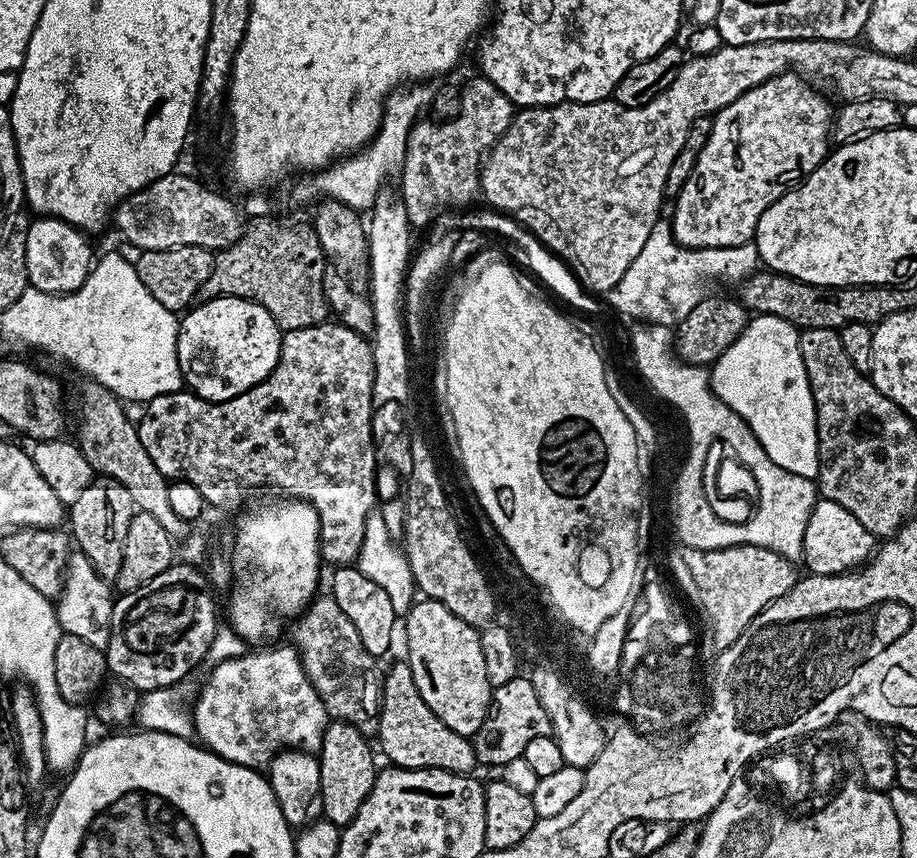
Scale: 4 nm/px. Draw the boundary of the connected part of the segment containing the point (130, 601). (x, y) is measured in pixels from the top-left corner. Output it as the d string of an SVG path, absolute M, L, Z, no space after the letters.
M183 562L173 563L172 567L162 570L154 582L146 582L146 586L138 590L117 595L112 605L112 629L106 649L109 673L141 693L170 687L191 677L192 671L205 663L205 656L214 640L218 625L215 598L205 573L199 567L196 569L191 563Z

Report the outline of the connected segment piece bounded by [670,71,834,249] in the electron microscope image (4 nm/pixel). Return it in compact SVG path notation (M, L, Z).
M783 72L780 76L770 78L734 98L730 106L726 106L721 112L712 116L712 129L706 146L702 146L702 154L698 154L698 162L690 174L690 178L682 186L682 190L674 197L676 209L670 214L673 238L684 248L708 248L708 247L736 247L739 244L751 241L756 235L756 227L762 218L762 214L780 196L785 196L789 188L800 183L805 176L809 176L819 164L821 164L830 151L830 133L834 119L834 108L828 105L829 97L821 89L812 87L803 76L797 76L795 72Z

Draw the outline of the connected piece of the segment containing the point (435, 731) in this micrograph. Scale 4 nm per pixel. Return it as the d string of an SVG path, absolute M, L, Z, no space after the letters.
M406 662L396 664L392 669L385 671L382 676L382 687L380 689L380 731L378 733L378 741L380 740L380 748L384 751L384 756L388 759L389 765L398 768L437 768L438 770L446 770L447 772L459 772L468 774L473 771L472 767L477 767L476 750L473 741L467 736L458 734L454 730L450 730L450 726L446 726L436 717L434 710L430 710L430 706L426 706L426 702L422 702L422 694L418 694L418 686L414 686L414 674L410 670L410 666Z

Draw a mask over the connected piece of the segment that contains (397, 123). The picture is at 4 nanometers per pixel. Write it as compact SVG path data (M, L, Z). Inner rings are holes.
M409 82L393 88L392 92L384 100L384 116L380 120L380 128L376 135L372 137L370 143L363 147L356 156L349 155L325 169L315 171L311 179L299 175L300 177L290 188L288 192L288 204L292 208L298 208L306 204L313 205L322 199L331 198L333 200L341 200L348 208L357 210L371 209L376 203L377 197L381 195L380 187L384 184L384 179L387 178L388 172L395 173L397 169L404 163L404 155L406 154L406 142L408 141L408 132L412 129L414 121L421 117L421 114L429 109L436 96L438 84L434 82Z

